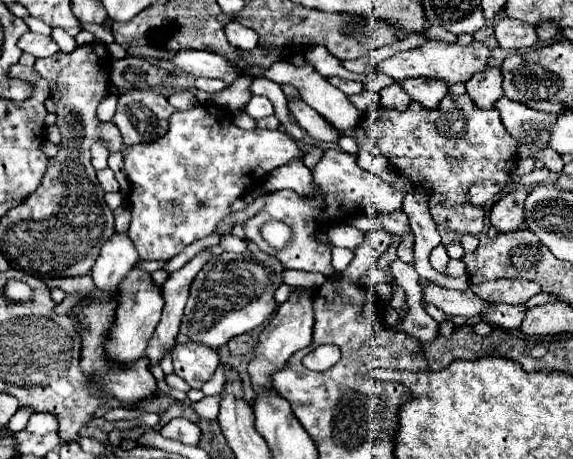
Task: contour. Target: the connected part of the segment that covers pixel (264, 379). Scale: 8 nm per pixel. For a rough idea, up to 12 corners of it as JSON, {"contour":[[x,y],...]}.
{"contour":[[313,291],[281,303],[247,365],[257,395],[309,347]]}

